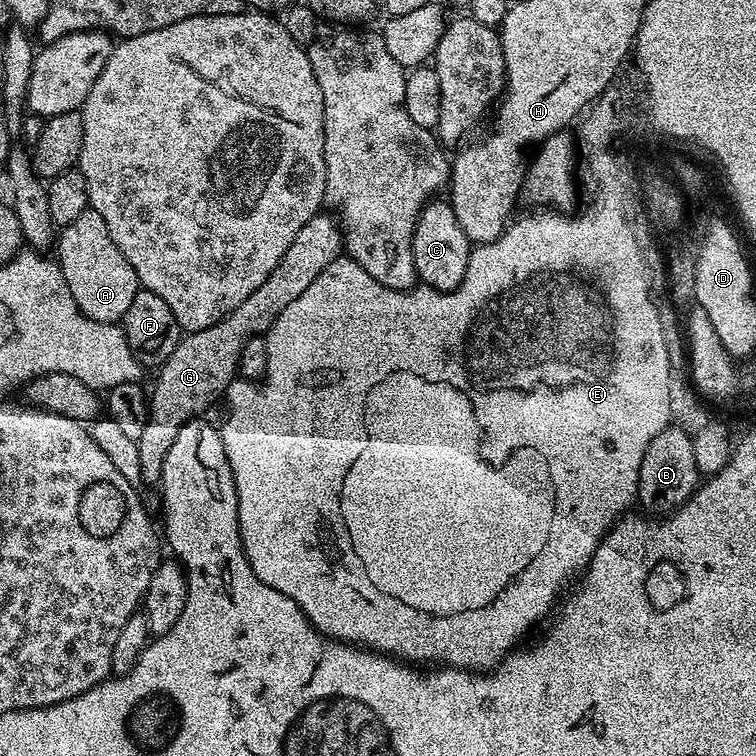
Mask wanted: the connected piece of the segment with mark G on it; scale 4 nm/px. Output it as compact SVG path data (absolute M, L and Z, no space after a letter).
M317 214L314 218L310 218L310 222L306 222L306 226L302 226L302 230L298 230L294 242L290 242L290 250L286 250L286 254L282 254L282 262L278 262L278 266L274 266L270 278L266 278L266 282L262 282L262 286L258 286L258 290L254 290L254 294L250 294L250 298L246 298L246 302L242 302L229 316L224 316L218 322L214 322L214 326L210 326L206 330L187 333L178 342L174 354L170 354L170 358L166 358L166 362L160 365L155 373L155 376L157 375L156 385L150 388L146 430L142 430L142 438L135 440L140 463L140 479L145 485L147 483L152 486L159 485L162 462L166 462L166 453L174 444L174 438L180 427L186 422L197 419L203 413L200 411L207 404L214 403L219 396L221 399L227 393L228 385L237 379L240 355L246 342L250 342L250 338L255 336L264 336L272 327L273 322L278 320L282 313L287 312L289 306L295 304L296 299L303 296L306 289L311 288L312 283L320 279L323 272L328 271L328 267L341 259L344 252L342 229L333 217L331 220L330 217L324 215Z

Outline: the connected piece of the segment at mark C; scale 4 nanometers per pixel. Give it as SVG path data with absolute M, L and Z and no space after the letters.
M433 198L425 204L416 223L412 235L412 253L414 254L414 270L420 284L429 284L439 292L453 292L466 278L466 266L473 250L462 226L458 226L458 218L454 218L454 210L447 199Z

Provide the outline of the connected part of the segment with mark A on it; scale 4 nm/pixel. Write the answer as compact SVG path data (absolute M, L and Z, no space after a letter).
M89 206L74 222L63 225L58 232L59 248L58 263L78 310L82 310L86 318L94 318L94 322L123 321L130 302L134 302L134 294L141 292L142 285L134 274L134 266L126 262L122 250L118 250L114 238L110 238L102 214Z

